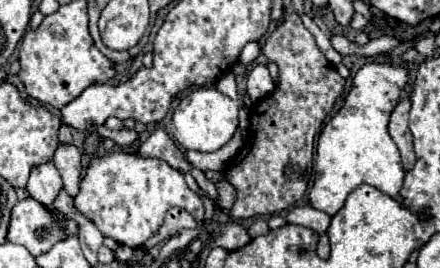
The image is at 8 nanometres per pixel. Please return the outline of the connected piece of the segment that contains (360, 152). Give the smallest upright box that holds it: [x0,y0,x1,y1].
[308,62,406,216]

